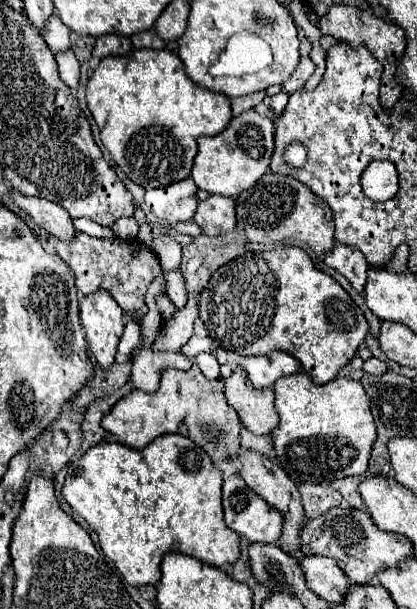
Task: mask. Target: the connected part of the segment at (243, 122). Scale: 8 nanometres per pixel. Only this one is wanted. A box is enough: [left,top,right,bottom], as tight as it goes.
[191,109,275,197]

